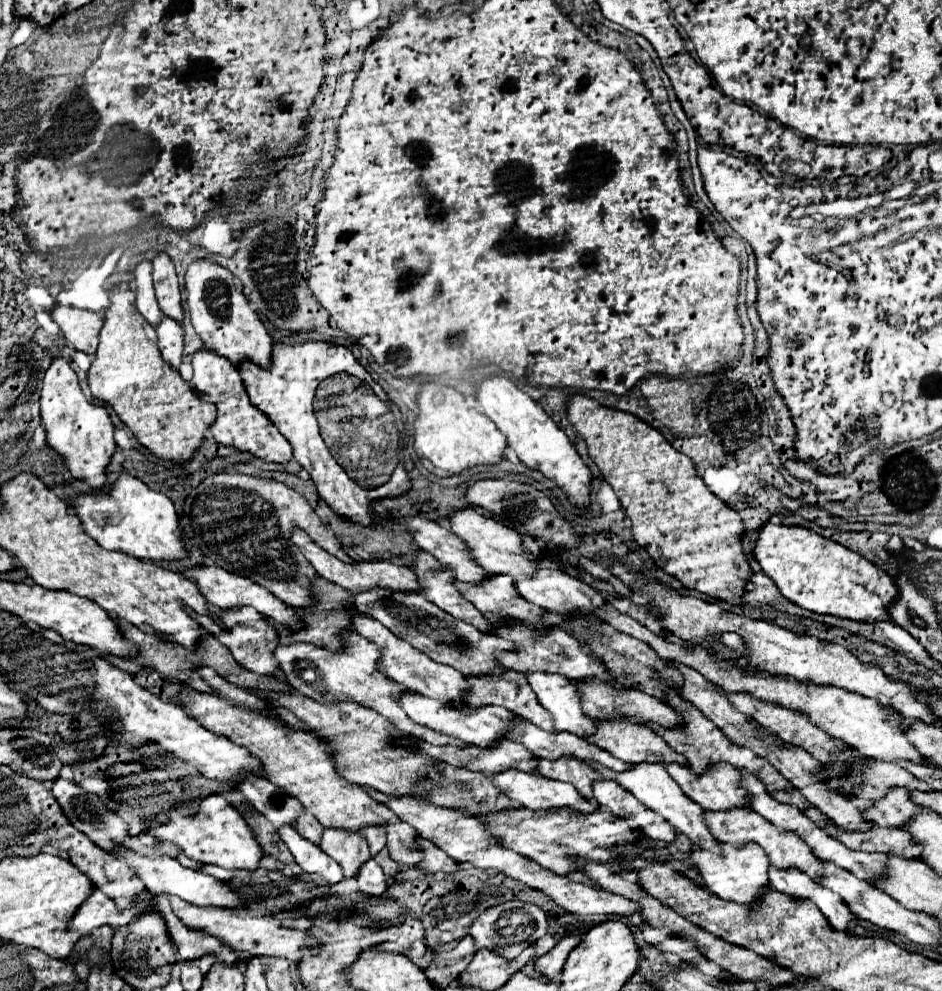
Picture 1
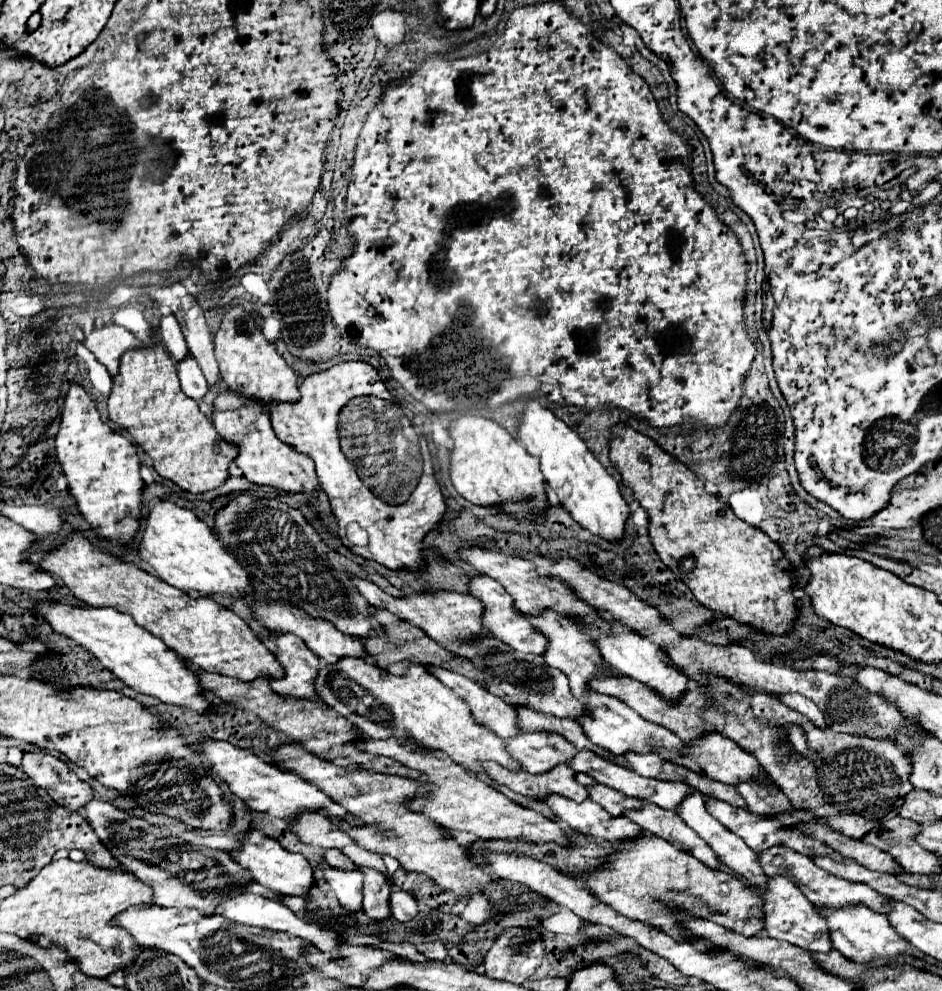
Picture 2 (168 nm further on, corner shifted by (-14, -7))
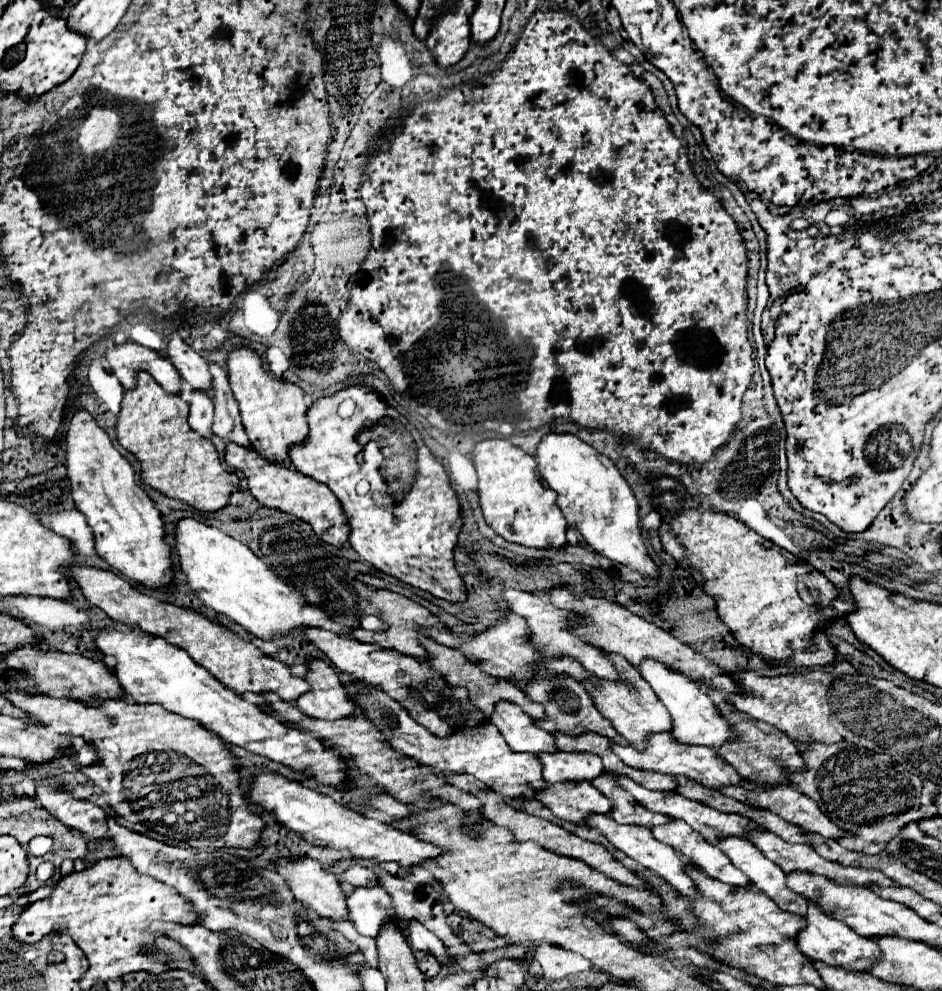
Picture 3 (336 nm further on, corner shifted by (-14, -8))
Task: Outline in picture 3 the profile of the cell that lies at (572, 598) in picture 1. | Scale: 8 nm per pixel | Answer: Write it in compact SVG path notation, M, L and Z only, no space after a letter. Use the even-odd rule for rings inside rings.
M644 658L636 670L640 672L640 676L650 684L650 688L654 690L654 694L658 696L658 700L666 706L666 710L672 716L672 734L686 744L700 744L700 746L720 746L724 744L724 740L732 738L732 730L728 726L728 722L724 722L724 718L720 718L712 698L708 696L708 688L698 686L696 682L692 682L690 678L684 678L684 674L664 666L662 662L656 662L652 658Z

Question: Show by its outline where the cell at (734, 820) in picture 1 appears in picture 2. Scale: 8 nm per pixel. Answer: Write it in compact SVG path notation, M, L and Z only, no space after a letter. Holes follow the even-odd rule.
M772 847L764 853L760 853L760 865L764 869L764 873L768 877L776 877L776 875L786 875L794 885L798 885L802 889L802 893L810 899L810 903L814 903L816 907L826 907L826 909L840 909L844 905L866 905L868 909L876 911L876 913L882 913L884 909L888 909L884 905L884 901L888 897L876 893L874 889L870 889L868 885L864 883L852 883L852 881L846 881L846 879L840 879L840 877L834 877L830 875L828 871L820 869L812 859L788 849L788 847Z

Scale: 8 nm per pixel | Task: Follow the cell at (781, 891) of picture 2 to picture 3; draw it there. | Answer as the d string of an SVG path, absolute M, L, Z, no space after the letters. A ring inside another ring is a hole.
M808 902L808 912L804 920L806 920L806 926L796 936L796 946L804 956L812 960L822 960L824 964L846 966L850 970L860 970L860 972L868 970L868 962L876 958L876 946L872 946L868 938L858 936L850 926L844 926L844 922L830 918L814 902Z

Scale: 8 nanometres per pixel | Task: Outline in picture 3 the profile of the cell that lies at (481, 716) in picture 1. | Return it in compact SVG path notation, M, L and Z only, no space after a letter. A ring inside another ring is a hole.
M552 752L552 754L538 754L538 760L542 764L542 778L546 784L556 782L582 782L592 780L602 774L604 766L596 754L588 752Z

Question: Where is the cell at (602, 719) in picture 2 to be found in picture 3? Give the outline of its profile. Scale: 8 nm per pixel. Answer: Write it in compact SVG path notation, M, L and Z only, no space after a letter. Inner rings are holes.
M670 732L650 734L646 738L646 748L644 750L638 750L636 746L622 746L618 742L612 742L612 740L610 740L610 750L624 764L628 764L632 768L656 770L656 772L662 772L662 774L668 774L668 776L688 776L696 782L702 782L708 788L718 788L718 786L726 786L726 784L744 784L740 774L728 762L724 762L720 756L716 756L712 748L682 744Z

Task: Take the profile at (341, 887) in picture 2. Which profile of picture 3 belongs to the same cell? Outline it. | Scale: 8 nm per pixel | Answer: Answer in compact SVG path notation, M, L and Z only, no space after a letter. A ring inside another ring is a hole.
M354 886L346 892L348 920L362 936L376 936L380 926L388 918L396 918L392 910L392 900L388 894L376 886Z

